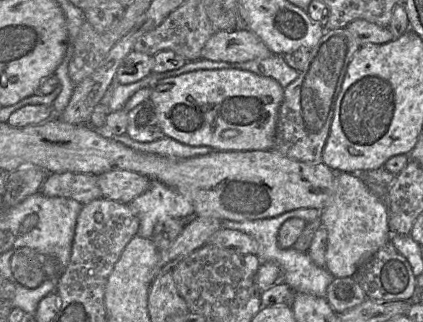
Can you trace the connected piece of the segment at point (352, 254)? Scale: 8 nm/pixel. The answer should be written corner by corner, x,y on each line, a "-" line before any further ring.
335,172
335,192
320,217
328,232
325,267
335,277
353,276
363,262
390,240
387,207
359,174

